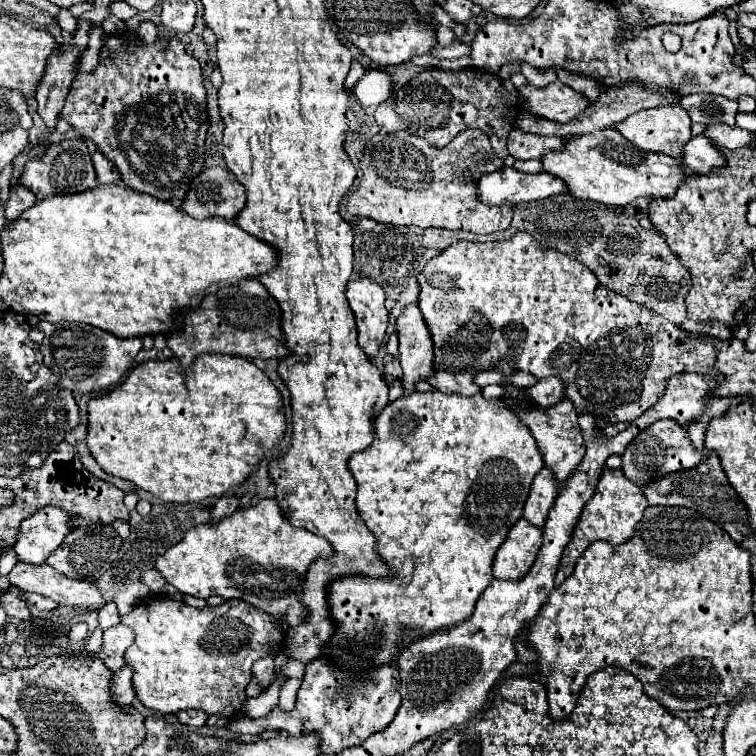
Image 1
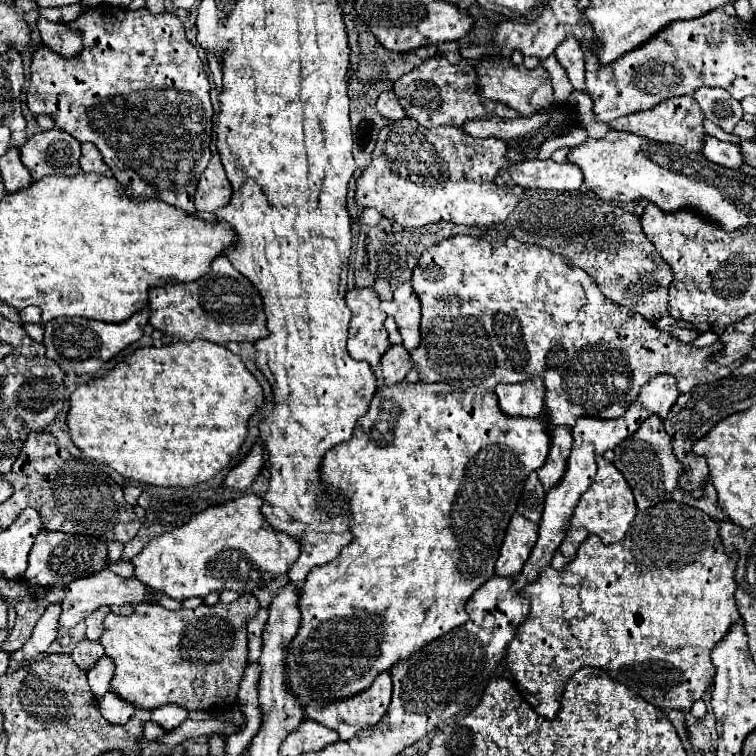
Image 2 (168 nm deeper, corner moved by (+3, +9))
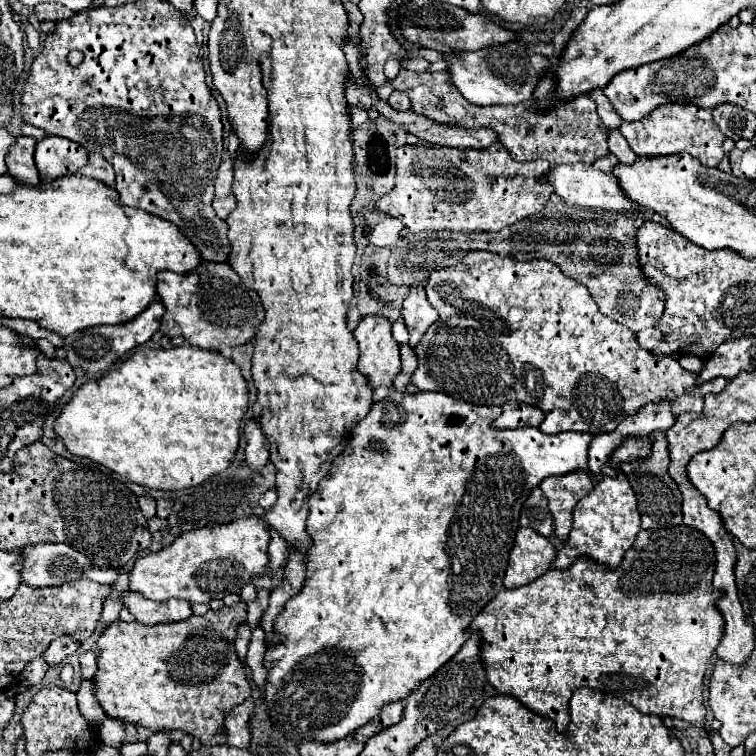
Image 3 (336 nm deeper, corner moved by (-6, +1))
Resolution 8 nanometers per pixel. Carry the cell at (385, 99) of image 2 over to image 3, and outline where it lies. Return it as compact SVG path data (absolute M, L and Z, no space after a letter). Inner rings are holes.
M394 91L388 99L388 103L398 109L398 111L408 111L410 109L410 101L408 101L408 95L404 91Z

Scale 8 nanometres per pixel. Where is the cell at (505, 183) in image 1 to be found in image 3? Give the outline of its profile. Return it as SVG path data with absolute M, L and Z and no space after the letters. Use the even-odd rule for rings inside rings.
M576 163L576 165L558 165L550 171L546 177L548 183L554 187L554 191L572 205L578 207L590 207L590 209L608 209L608 211L636 211L638 205L632 205L628 197L624 197L624 191L620 189L618 181L612 177L612 173L604 173L594 169L592 165Z

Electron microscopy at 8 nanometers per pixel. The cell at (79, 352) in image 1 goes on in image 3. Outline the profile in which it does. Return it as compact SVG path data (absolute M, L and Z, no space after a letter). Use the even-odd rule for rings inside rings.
M154 299L142 313L138 313L134 319L120 323L120 325L96 325L96 327L88 327L82 331L76 331L72 335L66 337L66 353L68 353L68 363L72 367L82 367L86 373L100 373L106 367L110 367L118 357L122 357L126 351L130 351L136 345L146 343L160 325L160 319L164 315L164 305Z

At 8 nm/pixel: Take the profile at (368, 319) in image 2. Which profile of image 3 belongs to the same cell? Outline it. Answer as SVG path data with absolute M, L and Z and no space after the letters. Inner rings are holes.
M378 315L362 317L354 339L360 349L358 371L368 377L372 389L380 385L392 385L394 377L400 373L400 351L398 343L392 339L392 323Z

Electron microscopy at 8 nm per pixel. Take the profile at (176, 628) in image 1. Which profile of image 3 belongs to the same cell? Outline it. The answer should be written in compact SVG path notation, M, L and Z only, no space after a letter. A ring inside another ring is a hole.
M236 603L220 611L208 611L202 617L192 615L188 621L178 623L160 623L160 625L142 625L138 621L124 623L114 621L100 635L96 647L98 671L94 675L94 695L106 717L128 721L132 725L146 727L150 731L162 729L180 729L190 733L200 741L212 739L220 733L224 717L232 707L244 703L250 697L250 685L246 681L246 671L238 661L234 639L236 627L246 621L246 603Z

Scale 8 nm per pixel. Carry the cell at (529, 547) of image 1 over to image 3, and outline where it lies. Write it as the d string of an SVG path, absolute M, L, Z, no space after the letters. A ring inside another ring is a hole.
M520 527L504 575L504 587L514 589L532 583L554 565L554 559L556 547L550 539L538 535L530 527Z

